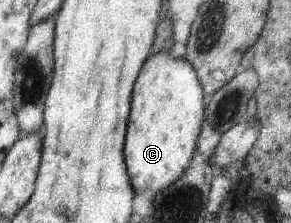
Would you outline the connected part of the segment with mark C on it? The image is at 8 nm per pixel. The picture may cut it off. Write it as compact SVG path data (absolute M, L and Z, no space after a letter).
M170 49L152 52L139 73L134 85L125 146L125 162L129 174L133 174L133 190L151 201L179 182L189 170L209 108L205 105L199 72L189 60L171 56Z

